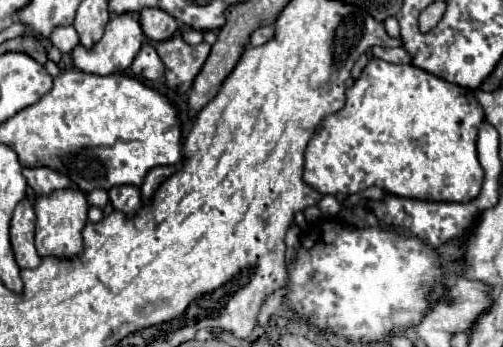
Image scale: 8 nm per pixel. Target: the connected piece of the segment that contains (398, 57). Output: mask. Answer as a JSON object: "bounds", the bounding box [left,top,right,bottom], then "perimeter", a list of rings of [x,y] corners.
{"bounds":[372,46,410,64],"perimeter":[[[374,46],[372,48],[372,54],[380,60],[386,60],[386,62],[394,62],[394,64],[408,64],[410,62],[410,54],[398,46],[398,48],[382,48],[382,46]]]}

